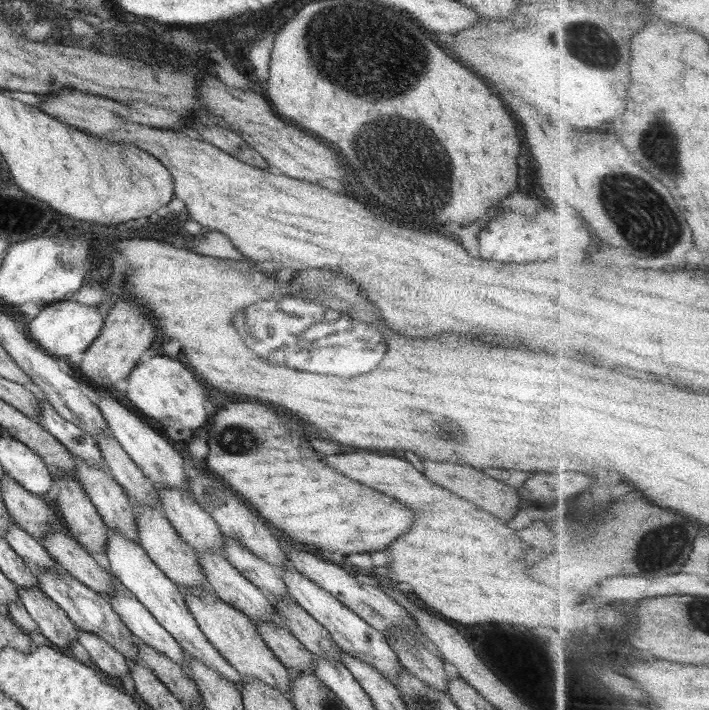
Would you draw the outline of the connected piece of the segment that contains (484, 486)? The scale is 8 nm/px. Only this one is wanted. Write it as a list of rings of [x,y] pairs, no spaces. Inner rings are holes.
[[[427,458],[422,459],[422,464],[426,468],[426,477],[430,478],[432,482],[436,482],[436,484],[452,490],[456,496],[462,496],[464,500],[474,503],[486,513],[492,514],[497,518],[510,520],[518,512],[518,506],[520,506],[518,492],[514,494],[514,488],[510,488],[510,486],[494,480],[494,478],[489,477],[481,470],[465,465],[464,463],[454,462],[454,464],[450,464],[450,461],[448,461],[444,464],[444,462],[431,461]]]

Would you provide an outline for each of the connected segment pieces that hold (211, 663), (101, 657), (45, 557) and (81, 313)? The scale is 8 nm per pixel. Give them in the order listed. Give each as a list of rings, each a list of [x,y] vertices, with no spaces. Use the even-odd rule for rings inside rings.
[[[107,530],[107,546],[105,554],[110,561],[110,574],[120,580],[120,583],[134,595],[152,613],[152,616],[178,641],[182,650],[193,658],[206,663],[208,667],[220,673],[220,677],[226,677],[228,681],[240,688],[243,678],[238,671],[228,663],[219,653],[215,646],[204,636],[196,619],[192,616],[185,602],[182,589],[170,581],[164,572],[152,562],[148,554],[137,542],[131,542],[126,536],[115,530]]]
[[[78,628],[78,641],[90,653],[94,664],[109,678],[118,678],[122,682],[124,674],[130,673],[127,659],[102,637]]]
[[[11,516],[7,534],[3,534],[3,538],[32,570],[42,569],[42,567],[50,569],[50,567],[56,565],[56,560],[51,558],[51,555],[44,549],[41,542],[22,530]]]
[[[58,301],[54,303],[44,304],[40,310],[40,314],[33,319],[26,321],[28,328],[28,336],[36,341],[36,344],[48,355],[54,355],[56,358],[67,360],[71,354],[76,352],[85,352],[86,348],[96,340],[96,336],[100,334],[100,330],[104,327],[104,315],[98,311],[98,307],[87,306],[77,301]]]

